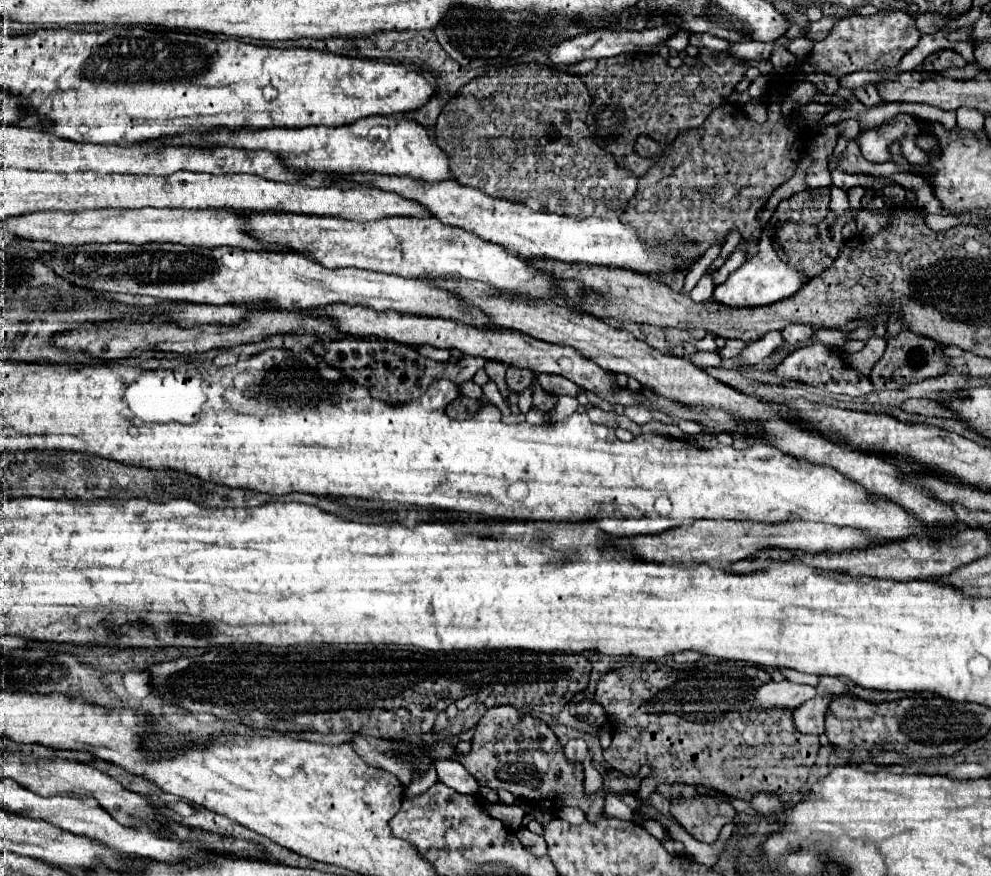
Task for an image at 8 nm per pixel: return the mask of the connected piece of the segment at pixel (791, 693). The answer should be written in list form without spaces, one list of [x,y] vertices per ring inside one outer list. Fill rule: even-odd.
[[[781,681],[781,683],[763,683],[757,693],[755,693],[755,705],[759,705],[759,709],[795,709],[799,705],[803,705],[805,701],[813,699],[817,695],[815,687],[811,685],[795,685],[789,681]]]

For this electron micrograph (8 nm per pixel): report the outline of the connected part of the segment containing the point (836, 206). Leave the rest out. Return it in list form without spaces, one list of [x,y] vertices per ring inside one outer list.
[[[833,187],[831,189],[831,211],[833,213],[845,213],[849,209],[849,201],[847,201],[847,193],[843,189]]]

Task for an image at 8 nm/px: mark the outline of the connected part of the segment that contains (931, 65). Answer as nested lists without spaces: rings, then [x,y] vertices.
[[[941,49],[933,55],[929,55],[925,61],[923,61],[925,69],[949,69],[949,67],[965,67],[967,61],[957,53],[957,51],[951,51],[951,49]]]

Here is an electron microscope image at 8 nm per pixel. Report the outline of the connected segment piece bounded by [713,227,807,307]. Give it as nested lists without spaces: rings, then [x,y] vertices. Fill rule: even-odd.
[[[765,227],[759,240],[759,253],[743,263],[737,271],[733,271],[729,275],[729,279],[715,287],[713,291],[713,299],[719,301],[721,305],[731,305],[731,307],[763,307],[763,305],[771,305],[777,303],[785,297],[791,297],[793,293],[797,293],[801,289],[803,283],[807,283],[807,279],[791,265],[785,265],[777,253],[775,253],[770,237]]]

